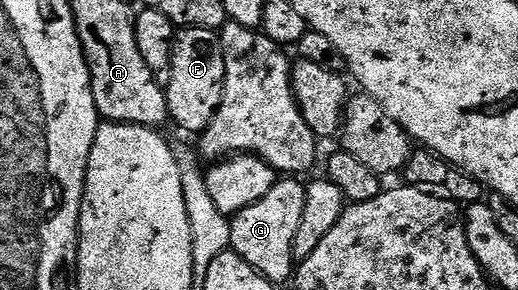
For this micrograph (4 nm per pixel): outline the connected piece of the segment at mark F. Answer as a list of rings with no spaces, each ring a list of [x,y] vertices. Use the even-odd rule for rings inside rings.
[[[203,28],[178,29],[173,40],[169,81],[164,87],[172,125],[177,125],[193,136],[200,135],[217,115],[217,109],[223,100],[224,87],[225,61],[218,31]]]

